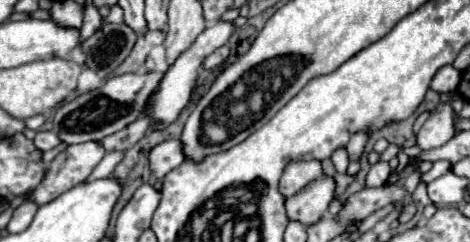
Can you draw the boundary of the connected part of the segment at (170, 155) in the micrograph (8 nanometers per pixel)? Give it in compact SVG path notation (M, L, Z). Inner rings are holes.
M180 139L160 143L158 147L154 147L150 151L152 179L156 179L156 181L162 179L164 175L168 175L168 171L176 169L184 161L186 161L186 155L184 155L184 145L180 143Z

